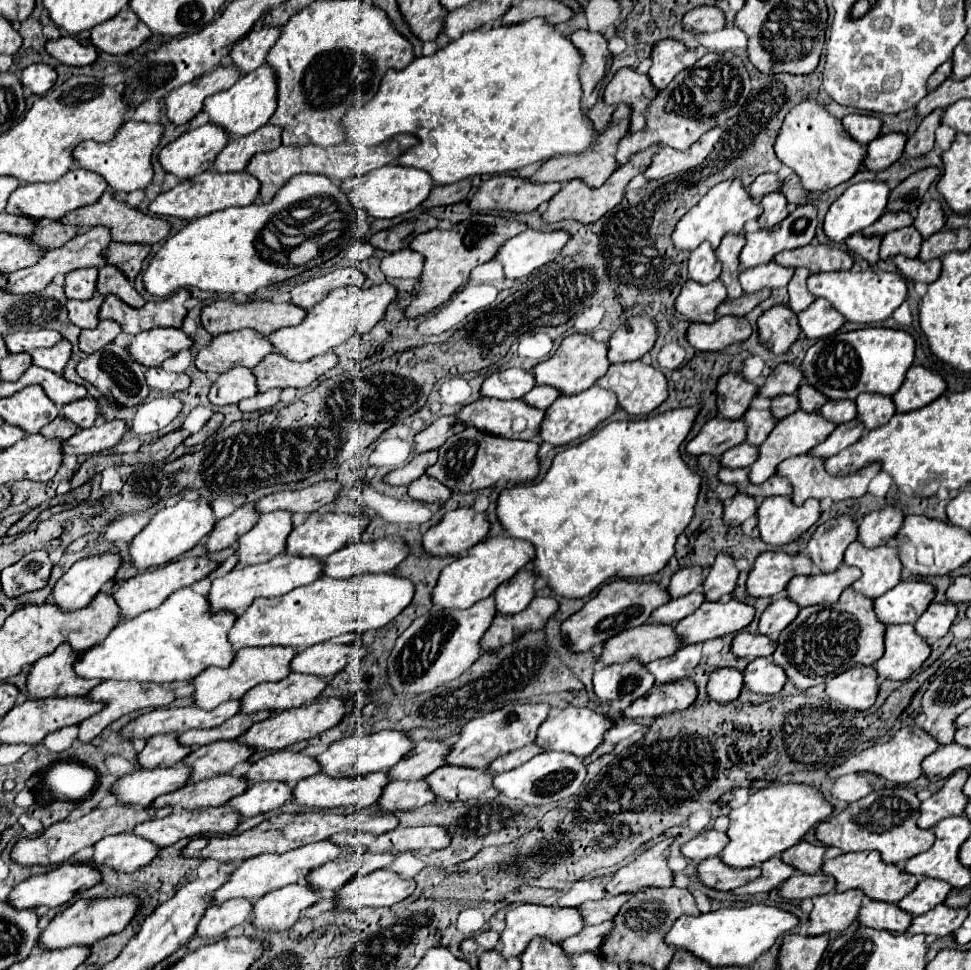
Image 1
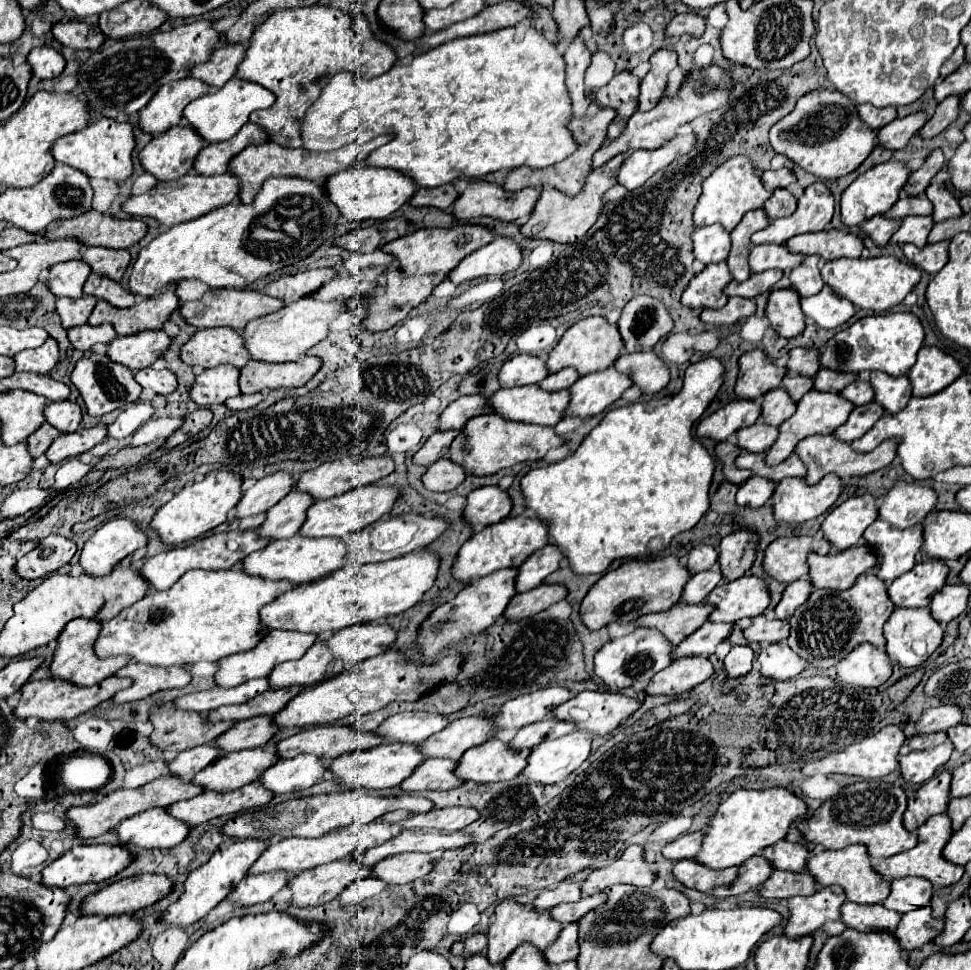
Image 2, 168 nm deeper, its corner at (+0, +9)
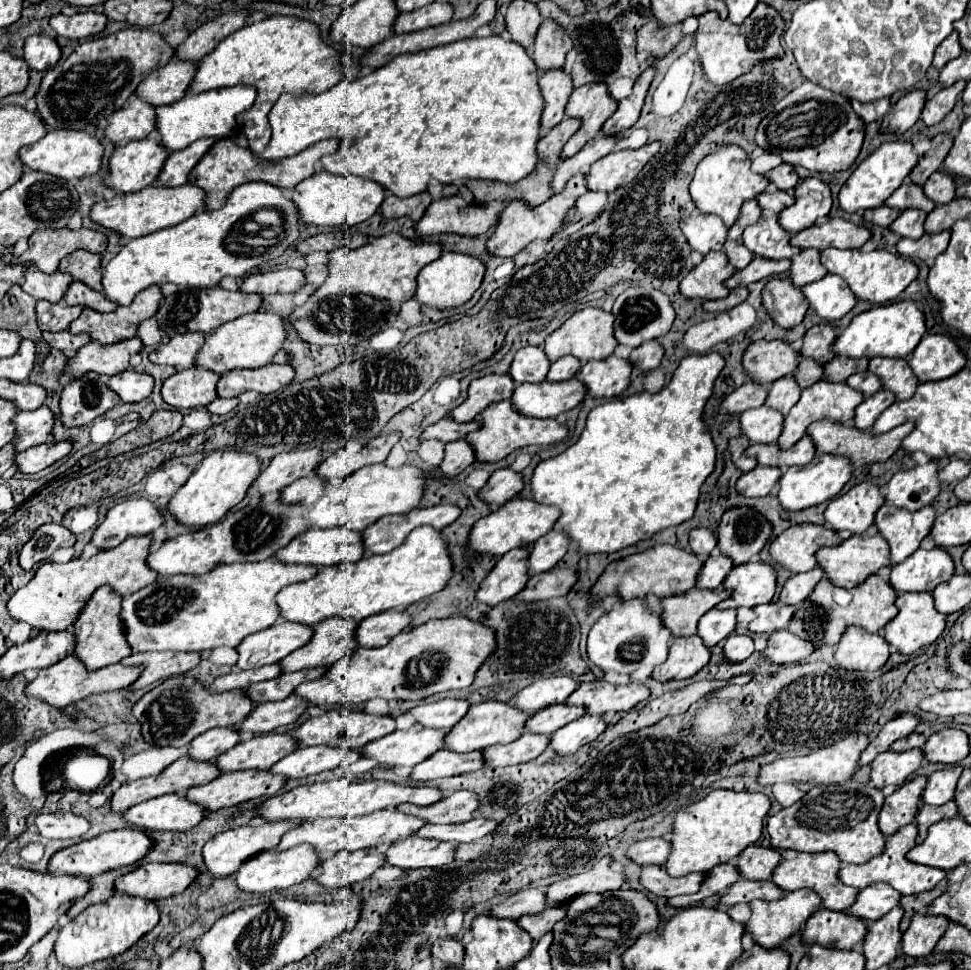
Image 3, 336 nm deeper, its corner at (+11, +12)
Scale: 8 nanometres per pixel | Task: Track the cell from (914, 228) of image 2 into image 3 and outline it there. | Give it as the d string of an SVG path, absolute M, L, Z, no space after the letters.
M903 210L899 218L889 226L891 232L895 232L901 238L921 238L923 236L923 222L925 222L925 212L921 210Z

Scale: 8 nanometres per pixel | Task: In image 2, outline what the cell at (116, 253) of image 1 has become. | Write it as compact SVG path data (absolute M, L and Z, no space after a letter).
M86 247L82 261L88 263L92 273L102 273L112 281L120 281L124 269L130 263L130 253L126 249L104 249L104 247Z

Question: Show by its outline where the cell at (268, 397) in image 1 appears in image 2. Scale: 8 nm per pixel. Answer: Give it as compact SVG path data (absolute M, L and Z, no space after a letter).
M254 393L254 395L236 395L236 397L230 397L224 405L230 411L244 411L244 409L250 409L250 407L258 405L260 401L262 401L262 395Z

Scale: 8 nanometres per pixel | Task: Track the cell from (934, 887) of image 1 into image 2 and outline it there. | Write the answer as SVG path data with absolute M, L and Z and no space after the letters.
M896 879L890 883L890 895L884 899L884 907L900 915L924 907L930 903L932 885L926 879Z

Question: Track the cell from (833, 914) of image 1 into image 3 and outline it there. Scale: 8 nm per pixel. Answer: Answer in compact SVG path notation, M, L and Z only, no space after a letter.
M795 890L795 892L787 892L783 898L779 900L753 900L751 902L751 918L745 924L745 930L753 934L755 942L765 946L765 948L777 948L781 946L789 936L793 936L795 932L799 932L805 922L809 920L811 914L815 914L821 908L821 898L817 892L813 890Z

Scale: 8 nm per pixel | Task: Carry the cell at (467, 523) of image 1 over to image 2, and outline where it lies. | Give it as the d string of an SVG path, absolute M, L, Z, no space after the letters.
M488 485L472 491L468 495L468 505L464 509L464 519L472 525L492 525L508 517L512 509L512 499L500 485Z

